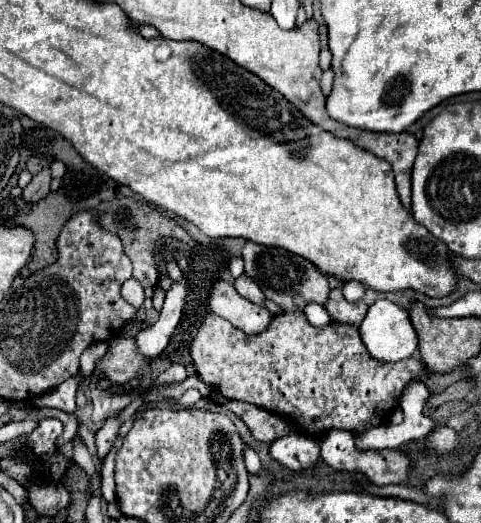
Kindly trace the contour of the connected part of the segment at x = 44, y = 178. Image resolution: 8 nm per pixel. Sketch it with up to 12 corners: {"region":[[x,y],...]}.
{"region":[[43,169],[23,189],[25,203],[37,203],[49,193],[51,175]]}

